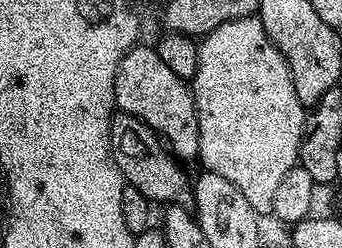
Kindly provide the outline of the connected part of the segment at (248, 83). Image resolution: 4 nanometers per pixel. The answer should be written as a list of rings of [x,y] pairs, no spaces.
[[[260,16],[228,21],[205,36],[197,46],[197,73],[191,79],[191,88],[199,123],[199,161],[215,176],[231,179],[258,215],[268,214],[279,183],[298,164],[307,109],[299,103],[289,64],[269,41]]]

